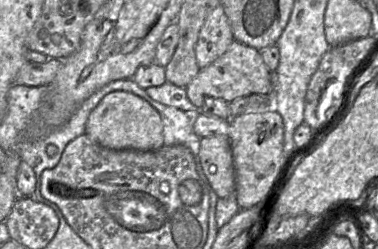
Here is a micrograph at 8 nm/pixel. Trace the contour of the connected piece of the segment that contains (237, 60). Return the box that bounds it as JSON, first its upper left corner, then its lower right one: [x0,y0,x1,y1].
[185,40,274,109]

